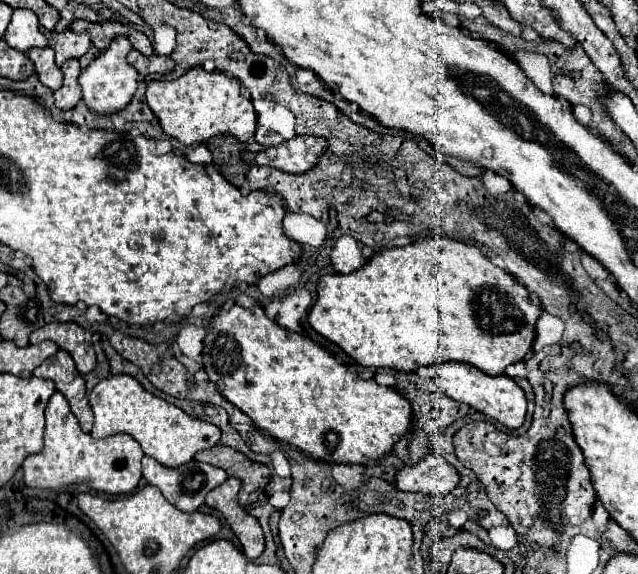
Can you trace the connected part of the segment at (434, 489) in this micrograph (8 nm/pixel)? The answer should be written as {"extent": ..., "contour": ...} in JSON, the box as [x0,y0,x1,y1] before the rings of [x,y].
{"extent":[396,454,460,496],"contour":[[[426,454],[418,464],[404,466],[396,474],[396,486],[402,492],[420,492],[446,496],[460,484],[460,474],[438,454]]]}

